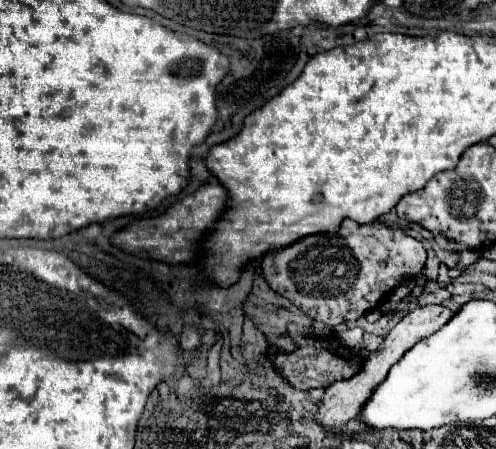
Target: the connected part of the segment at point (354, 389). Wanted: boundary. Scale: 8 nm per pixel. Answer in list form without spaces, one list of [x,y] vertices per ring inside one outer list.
[[[426,305],[426,307],[416,307],[414,311],[410,311],[406,317],[402,317],[402,321],[390,331],[390,335],[382,341],[380,349],[376,353],[370,353],[364,367],[346,381],[338,381],[334,385],[330,385],[324,393],[324,401],[318,407],[318,413],[314,415],[314,419],[324,425],[324,429],[336,429],[340,425],[344,425],[346,421],[350,421],[352,417],[356,417],[360,413],[360,409],[364,407],[364,403],[370,399],[370,395],[374,393],[374,389],[380,385],[380,381],[388,375],[390,367],[394,363],[398,363],[402,359],[402,355],[414,347],[420,339],[430,337],[432,333],[436,333],[436,329],[440,329],[442,325],[448,323],[448,319],[454,313],[450,309],[446,309],[444,305]]]

